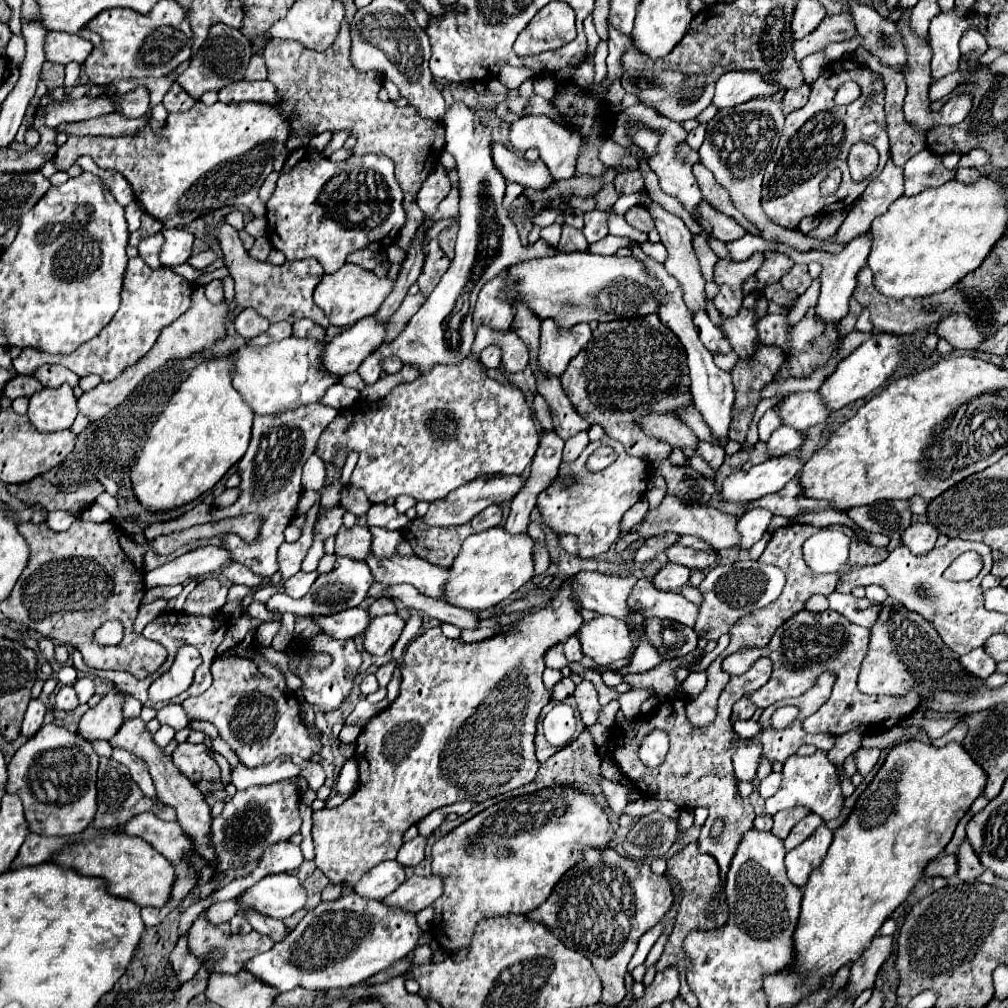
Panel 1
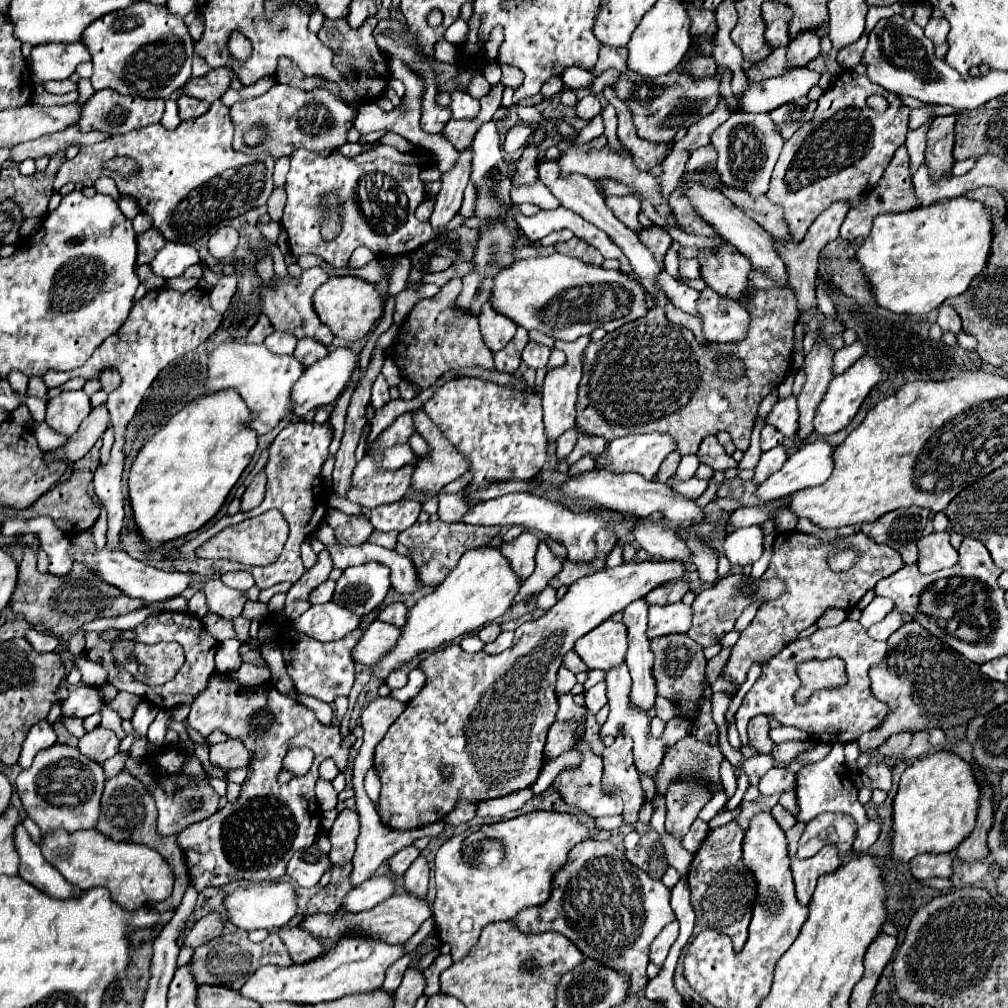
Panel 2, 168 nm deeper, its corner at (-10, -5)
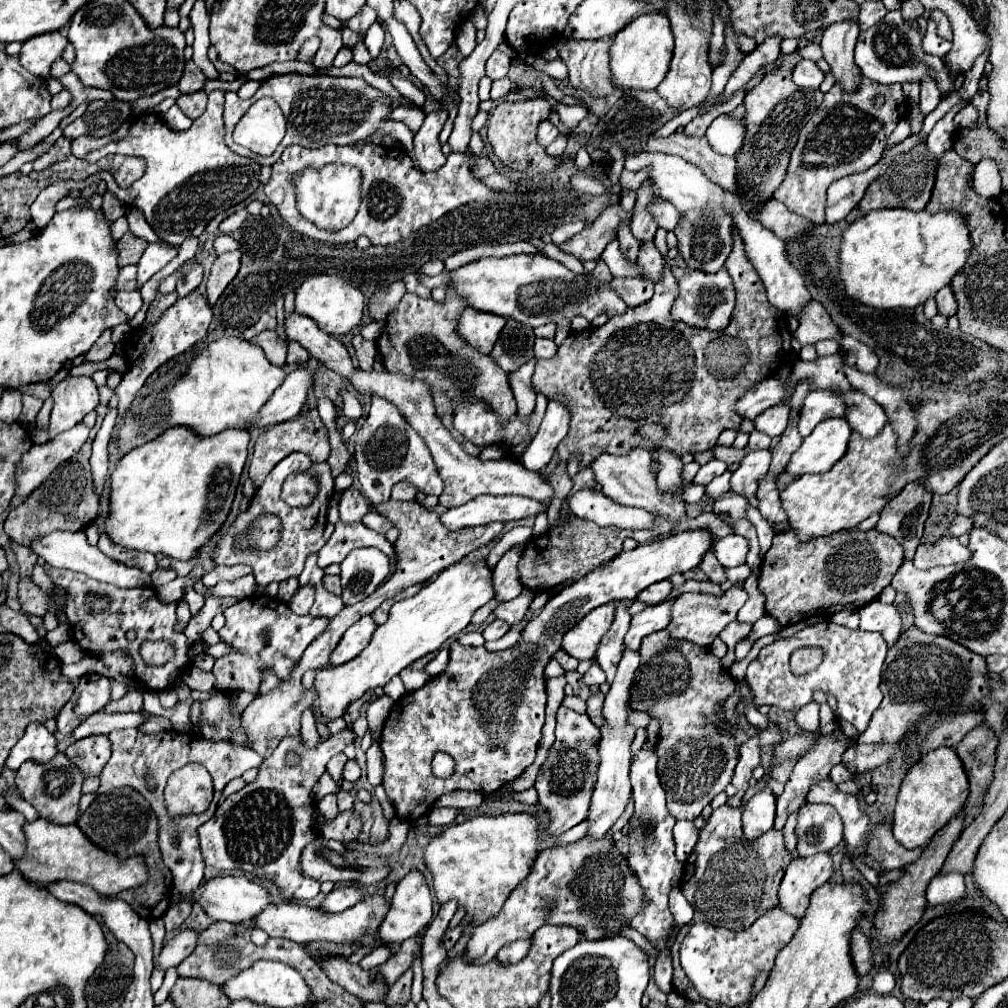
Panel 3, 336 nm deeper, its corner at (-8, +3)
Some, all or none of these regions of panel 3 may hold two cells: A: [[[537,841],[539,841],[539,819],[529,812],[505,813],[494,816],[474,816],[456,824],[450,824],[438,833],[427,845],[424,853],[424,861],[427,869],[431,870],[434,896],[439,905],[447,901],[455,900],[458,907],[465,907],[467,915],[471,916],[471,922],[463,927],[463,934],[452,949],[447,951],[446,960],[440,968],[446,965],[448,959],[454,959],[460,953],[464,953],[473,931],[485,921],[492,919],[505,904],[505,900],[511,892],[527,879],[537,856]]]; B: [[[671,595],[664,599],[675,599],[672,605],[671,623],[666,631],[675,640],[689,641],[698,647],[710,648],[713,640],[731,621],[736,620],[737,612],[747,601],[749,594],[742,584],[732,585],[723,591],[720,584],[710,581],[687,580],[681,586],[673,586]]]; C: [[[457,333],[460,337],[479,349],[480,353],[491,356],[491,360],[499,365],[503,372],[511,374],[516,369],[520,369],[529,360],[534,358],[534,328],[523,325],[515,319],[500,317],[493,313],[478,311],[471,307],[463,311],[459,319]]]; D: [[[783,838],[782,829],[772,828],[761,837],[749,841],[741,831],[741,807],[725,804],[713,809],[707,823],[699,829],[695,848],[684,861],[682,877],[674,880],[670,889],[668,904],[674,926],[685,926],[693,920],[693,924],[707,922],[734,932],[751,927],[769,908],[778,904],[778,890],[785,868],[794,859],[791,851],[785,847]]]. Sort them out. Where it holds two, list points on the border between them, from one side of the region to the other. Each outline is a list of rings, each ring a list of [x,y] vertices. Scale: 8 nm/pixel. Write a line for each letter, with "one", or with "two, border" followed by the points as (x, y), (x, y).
A: one
B: two, border (724, 592), (713, 594), (701, 591), (685, 591), (675, 599)
C: two, border (507, 318), (498, 336), (490, 354)
D: two, border (679, 879), (679, 888), (693, 910), (692, 919)

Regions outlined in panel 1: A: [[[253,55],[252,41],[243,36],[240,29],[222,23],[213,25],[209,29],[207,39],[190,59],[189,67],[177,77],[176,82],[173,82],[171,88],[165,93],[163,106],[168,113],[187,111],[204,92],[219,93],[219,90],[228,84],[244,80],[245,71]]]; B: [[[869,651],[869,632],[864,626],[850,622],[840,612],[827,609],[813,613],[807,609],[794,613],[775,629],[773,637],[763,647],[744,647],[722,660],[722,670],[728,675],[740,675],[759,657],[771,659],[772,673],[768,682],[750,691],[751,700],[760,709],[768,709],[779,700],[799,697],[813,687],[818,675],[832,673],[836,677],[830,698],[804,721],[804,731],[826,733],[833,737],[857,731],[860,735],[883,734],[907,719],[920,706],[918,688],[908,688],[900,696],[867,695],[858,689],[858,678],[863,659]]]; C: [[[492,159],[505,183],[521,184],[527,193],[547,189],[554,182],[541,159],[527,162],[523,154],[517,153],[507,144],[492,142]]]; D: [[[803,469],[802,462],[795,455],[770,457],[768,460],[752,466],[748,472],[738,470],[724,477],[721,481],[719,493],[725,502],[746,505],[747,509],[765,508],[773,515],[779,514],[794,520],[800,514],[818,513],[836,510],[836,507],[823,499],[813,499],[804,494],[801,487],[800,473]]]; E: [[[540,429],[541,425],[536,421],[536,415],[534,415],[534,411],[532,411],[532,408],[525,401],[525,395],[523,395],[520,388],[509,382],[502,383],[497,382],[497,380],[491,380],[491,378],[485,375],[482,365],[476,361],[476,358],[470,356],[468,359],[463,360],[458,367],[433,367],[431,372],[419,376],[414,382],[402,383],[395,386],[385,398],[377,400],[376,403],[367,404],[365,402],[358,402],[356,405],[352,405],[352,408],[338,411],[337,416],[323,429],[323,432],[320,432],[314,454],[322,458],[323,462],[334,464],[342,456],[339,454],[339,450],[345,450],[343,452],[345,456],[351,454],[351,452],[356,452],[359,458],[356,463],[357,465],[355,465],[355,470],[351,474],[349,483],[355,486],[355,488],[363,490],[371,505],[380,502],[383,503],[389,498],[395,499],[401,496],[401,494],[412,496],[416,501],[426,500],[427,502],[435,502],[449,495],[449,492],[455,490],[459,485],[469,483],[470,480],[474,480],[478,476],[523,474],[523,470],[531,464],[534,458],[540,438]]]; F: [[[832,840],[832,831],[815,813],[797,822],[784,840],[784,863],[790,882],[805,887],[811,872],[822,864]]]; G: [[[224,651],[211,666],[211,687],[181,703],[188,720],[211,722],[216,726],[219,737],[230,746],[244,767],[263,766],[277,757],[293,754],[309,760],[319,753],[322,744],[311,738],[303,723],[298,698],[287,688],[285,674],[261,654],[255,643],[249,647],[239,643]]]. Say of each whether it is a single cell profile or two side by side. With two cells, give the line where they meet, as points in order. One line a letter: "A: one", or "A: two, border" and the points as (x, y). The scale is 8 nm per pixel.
A: two, border (176, 80), (185, 90), (195, 100)
B: one
C: one
D: two, border (799, 475), (795, 475), (777, 491), (767, 493), (746, 505)
E: one
F: two, border (823, 825), (819, 825), (803, 841), (786, 851)
G: one

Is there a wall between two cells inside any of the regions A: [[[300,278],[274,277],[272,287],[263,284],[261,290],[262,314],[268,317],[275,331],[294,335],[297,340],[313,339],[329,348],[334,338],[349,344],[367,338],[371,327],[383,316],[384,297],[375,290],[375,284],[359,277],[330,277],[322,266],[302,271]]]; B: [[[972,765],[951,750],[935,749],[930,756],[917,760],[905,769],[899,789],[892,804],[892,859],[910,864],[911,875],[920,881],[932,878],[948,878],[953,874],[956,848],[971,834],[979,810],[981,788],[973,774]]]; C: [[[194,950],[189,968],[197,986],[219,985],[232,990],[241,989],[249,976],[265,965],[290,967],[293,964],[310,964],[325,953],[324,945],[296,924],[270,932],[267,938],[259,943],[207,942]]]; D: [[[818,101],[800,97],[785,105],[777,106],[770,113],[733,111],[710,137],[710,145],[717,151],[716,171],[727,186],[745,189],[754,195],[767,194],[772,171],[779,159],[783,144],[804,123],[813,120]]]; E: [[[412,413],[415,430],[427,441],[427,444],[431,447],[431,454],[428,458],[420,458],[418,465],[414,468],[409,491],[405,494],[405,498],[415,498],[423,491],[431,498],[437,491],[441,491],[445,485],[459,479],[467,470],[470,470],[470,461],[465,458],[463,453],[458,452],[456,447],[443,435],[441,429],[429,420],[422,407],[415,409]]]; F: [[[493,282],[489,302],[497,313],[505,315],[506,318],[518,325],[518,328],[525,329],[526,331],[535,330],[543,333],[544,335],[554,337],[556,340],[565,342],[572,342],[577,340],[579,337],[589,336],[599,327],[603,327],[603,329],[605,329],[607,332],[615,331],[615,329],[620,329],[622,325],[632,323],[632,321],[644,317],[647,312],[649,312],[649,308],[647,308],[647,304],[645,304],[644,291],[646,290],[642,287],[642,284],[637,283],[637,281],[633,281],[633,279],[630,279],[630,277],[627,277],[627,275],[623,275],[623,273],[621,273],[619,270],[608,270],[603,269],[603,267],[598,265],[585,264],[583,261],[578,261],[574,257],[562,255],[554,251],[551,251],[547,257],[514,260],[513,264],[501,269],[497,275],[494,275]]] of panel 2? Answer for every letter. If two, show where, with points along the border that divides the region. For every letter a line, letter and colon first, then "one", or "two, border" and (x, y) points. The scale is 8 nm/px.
A: two, border (329, 278), (312, 293), (311, 301), (314, 313), (334, 337)
B: two, border (952, 853), (923, 852), (917, 854), (909, 863)
C: two, border (277, 931), (286, 947), (293, 963)
D: two, border (769, 113), (768, 115), (776, 131), (784, 140)
E: one
F: one

